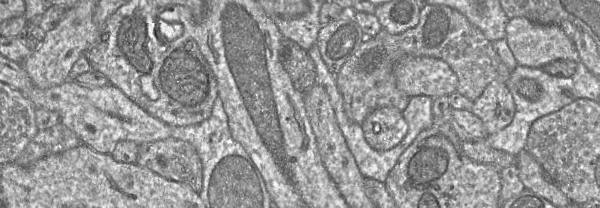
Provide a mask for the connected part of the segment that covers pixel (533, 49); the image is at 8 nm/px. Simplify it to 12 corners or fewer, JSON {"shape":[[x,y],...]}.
{"shape":[[509,19],[506,40],[517,63],[541,68],[578,61],[560,25]]}

